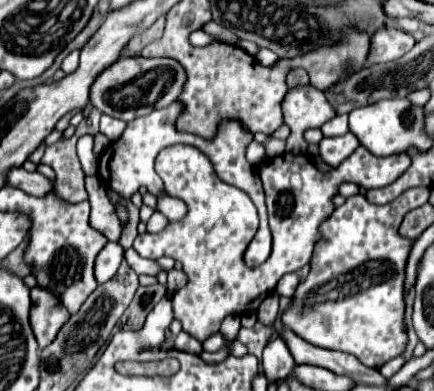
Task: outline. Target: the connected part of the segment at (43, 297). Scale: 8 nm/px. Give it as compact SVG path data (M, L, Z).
M33 287L31 289L31 329L35 333L35 339L39 343L39 347L45 347L53 341L53 337L57 335L57 329L61 329L61 325L69 319L69 311L61 305L61 301L41 289L41 287Z

